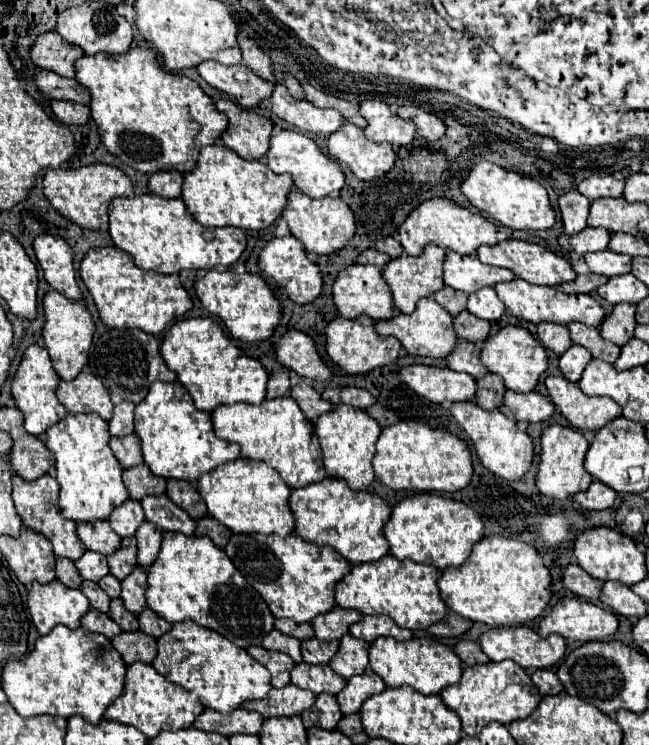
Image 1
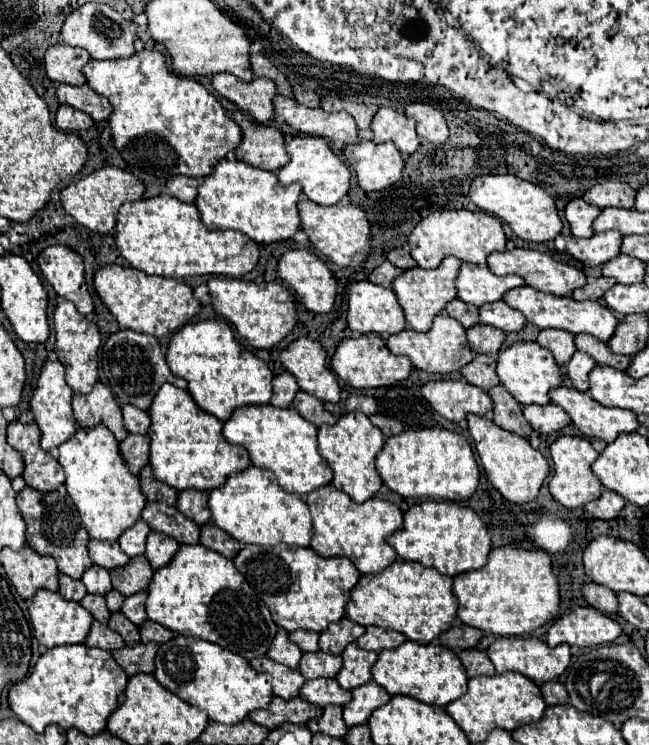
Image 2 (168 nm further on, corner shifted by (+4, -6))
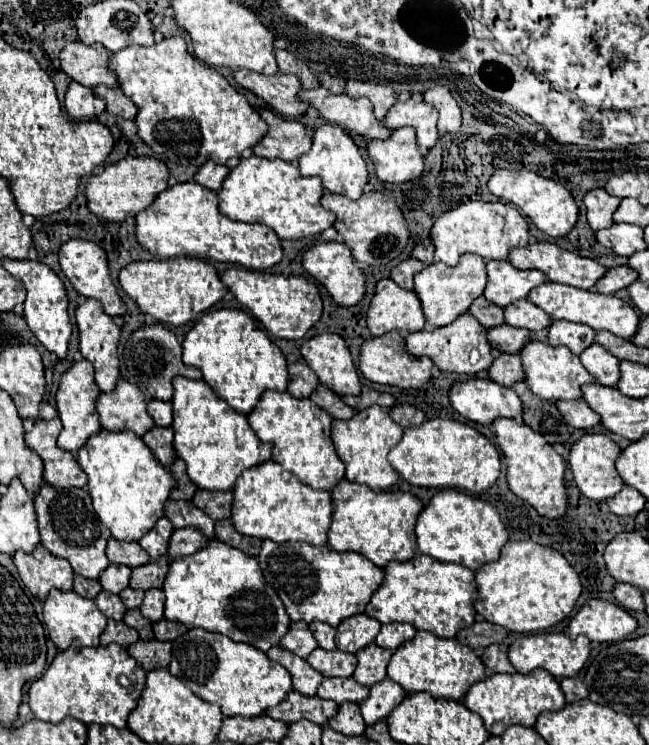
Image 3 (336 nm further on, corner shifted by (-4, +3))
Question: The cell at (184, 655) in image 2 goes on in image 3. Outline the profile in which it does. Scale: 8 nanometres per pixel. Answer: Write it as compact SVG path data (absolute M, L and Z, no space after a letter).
M201 628L187 630L181 638L173 640L169 672L191 688L195 696L217 704L223 716L259 716L267 708L277 706L291 690L291 674L281 664L271 662L265 652Z

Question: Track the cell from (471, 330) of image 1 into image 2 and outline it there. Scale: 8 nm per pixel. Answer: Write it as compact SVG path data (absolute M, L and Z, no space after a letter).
M477 325L467 329L467 341L473 353L499 353L505 343L505 331L489 325Z

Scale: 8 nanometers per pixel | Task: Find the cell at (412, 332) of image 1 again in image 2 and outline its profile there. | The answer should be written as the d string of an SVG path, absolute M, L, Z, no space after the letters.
M447 313L437 315L437 321L433 321L431 331L427 331L427 333L417 333L413 329L405 329L405 331L401 331L401 335L391 335L387 339L387 347L395 355L409 357L417 369L427 371L427 373L439 373L439 375L449 375L449 373L461 371L473 359L473 351L467 345L463 325L457 323L455 319L451 319Z

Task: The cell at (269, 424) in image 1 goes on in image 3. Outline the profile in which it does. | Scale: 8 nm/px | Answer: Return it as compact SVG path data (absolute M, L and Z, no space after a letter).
M267 392L247 414L247 422L261 442L273 444L273 460L315 490L331 490L345 476L343 460L331 442L331 416L309 398L295 398L289 392Z

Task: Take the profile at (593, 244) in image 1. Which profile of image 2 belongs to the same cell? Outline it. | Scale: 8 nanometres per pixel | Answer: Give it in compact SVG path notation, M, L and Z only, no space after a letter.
M605 231L605 233L595 233L589 239L575 239L559 235L555 239L555 245L559 251L569 253L571 257L579 259L585 265L603 265L617 255L621 255L621 243L623 235L619 231Z

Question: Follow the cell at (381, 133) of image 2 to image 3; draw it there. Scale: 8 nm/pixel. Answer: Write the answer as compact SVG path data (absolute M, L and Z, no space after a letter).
M415 100L397 102L383 120L383 124L389 130L401 126L413 126L417 132L417 146L421 150L429 150L437 142L439 134L435 122L437 122L437 110L425 102L415 102Z

